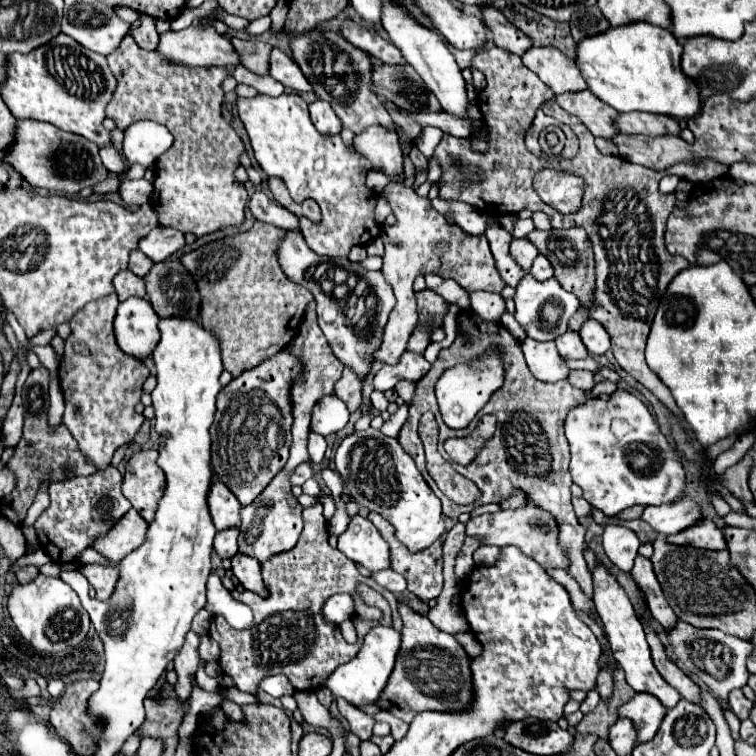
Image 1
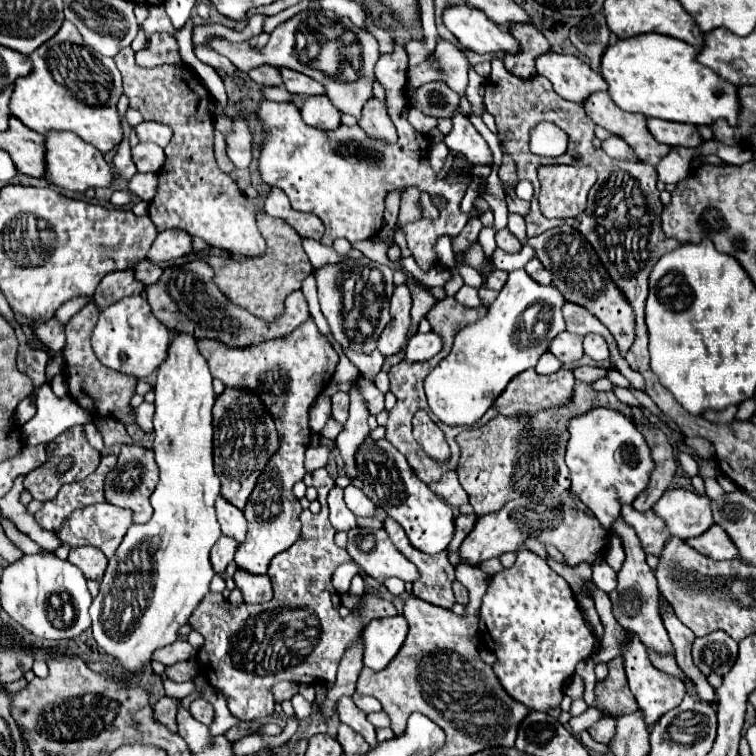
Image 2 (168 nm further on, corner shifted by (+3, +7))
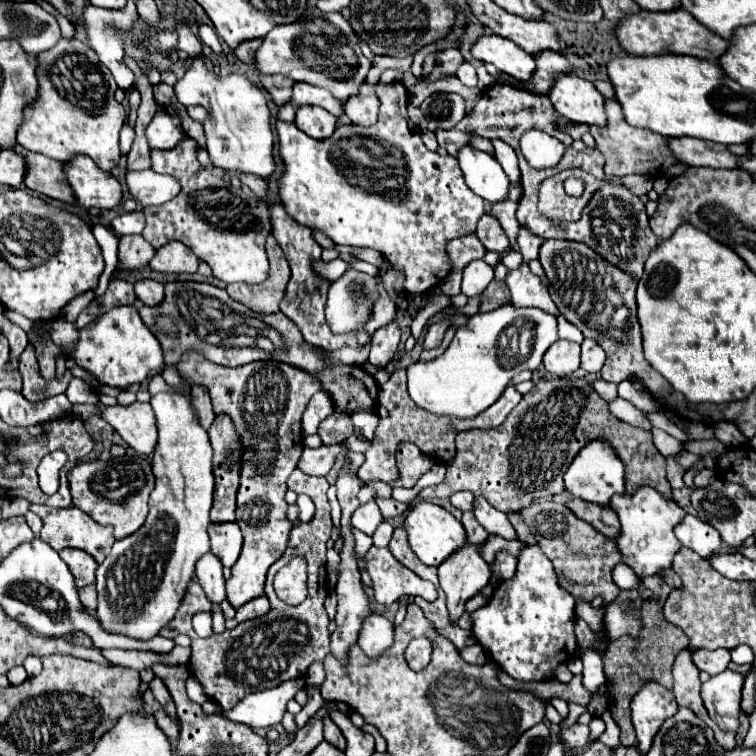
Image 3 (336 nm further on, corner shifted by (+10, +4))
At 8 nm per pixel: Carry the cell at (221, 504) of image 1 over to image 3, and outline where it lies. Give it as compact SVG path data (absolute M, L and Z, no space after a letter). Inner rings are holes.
M234 522L210 524L212 554L216 554L224 566L232 566L238 560L242 548L242 534Z

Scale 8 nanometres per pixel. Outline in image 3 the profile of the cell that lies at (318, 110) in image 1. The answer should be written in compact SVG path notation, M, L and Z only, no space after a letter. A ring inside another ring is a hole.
M298 106L294 122L302 132L316 140L330 138L336 128L336 118L318 106Z

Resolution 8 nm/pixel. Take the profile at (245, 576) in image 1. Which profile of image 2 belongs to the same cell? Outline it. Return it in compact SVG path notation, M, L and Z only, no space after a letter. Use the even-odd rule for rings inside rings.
M237 571L233 579L243 593L243 603L265 603L273 597L273 587L267 575L243 575Z

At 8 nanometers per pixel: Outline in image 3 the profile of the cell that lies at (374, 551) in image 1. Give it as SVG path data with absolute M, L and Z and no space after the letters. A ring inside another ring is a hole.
M372 546L364 558L358 554L356 562L358 566L364 566L368 570L368 576L372 578L372 592L378 604L390 606L394 600L398 600L402 594L406 596L422 596L428 602L436 600L436 588L432 582L422 580L412 570L408 570L404 564L400 564L388 548Z

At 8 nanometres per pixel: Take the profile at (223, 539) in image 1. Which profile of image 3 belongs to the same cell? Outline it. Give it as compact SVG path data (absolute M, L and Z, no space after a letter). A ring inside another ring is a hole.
M204 554L196 564L196 578L212 602L222 602L226 598L222 562L216 554Z

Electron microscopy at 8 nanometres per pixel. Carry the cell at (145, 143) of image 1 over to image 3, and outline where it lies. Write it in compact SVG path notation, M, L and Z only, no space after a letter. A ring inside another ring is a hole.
M158 106L152 122L146 128L146 138L150 148L174 148L186 132L180 126L180 118L170 106Z

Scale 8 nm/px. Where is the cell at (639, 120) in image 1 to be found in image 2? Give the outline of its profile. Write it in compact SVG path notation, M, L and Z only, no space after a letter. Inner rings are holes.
M647 119L649 131L659 143L665 143L669 147L689 147L695 149L699 147L705 139L697 131L697 127L691 125L681 125L681 123L663 123L659 119Z

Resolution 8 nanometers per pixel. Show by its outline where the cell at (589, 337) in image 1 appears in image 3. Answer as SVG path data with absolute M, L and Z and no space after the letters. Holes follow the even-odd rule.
M586 338L582 342L582 364L580 368L586 372L600 372L604 364L604 350L600 348L598 342L592 342L590 338Z

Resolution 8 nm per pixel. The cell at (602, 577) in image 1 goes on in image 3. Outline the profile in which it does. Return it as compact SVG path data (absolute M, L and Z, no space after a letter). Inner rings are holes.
M648 680L640 686L640 690L632 696L630 702L632 722L638 738L638 748L642 754L652 746L652 738L662 722L676 714L678 702L672 698L672 690L660 686L658 682Z

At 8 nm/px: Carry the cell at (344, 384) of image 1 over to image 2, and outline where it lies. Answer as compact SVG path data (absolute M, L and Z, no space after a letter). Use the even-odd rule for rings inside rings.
M343 393L333 395L333 399L331 399L331 419L345 423L347 415L349 415L349 395L343 395Z

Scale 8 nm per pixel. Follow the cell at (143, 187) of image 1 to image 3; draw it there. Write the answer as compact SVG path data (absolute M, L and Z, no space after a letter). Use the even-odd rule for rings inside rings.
M154 170L128 172L126 184L136 202L146 206L160 206L180 192L180 184L172 176L156 174Z

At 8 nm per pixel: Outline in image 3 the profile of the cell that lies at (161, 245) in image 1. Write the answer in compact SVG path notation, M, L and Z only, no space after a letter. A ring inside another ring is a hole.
M172 240L156 250L148 266L158 272L196 272L198 258L192 250L188 250L188 246Z

